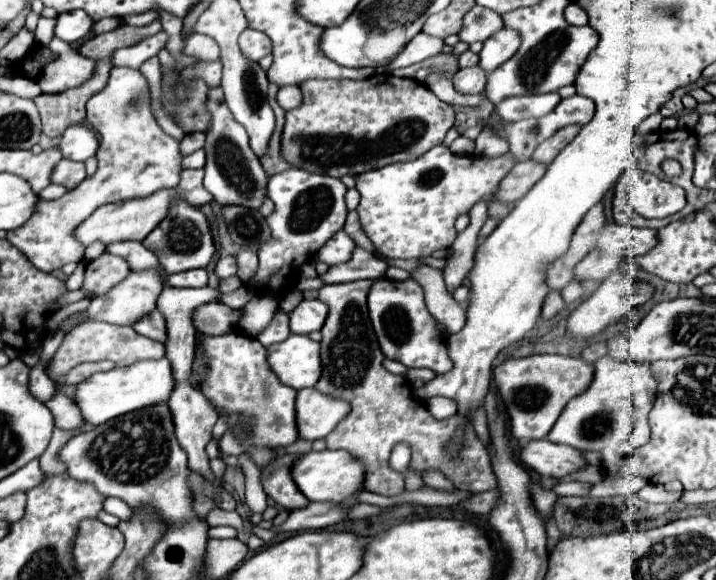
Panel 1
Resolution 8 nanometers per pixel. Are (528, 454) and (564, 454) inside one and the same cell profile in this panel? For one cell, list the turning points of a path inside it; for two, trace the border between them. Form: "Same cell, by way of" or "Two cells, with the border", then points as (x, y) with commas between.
Same cell, by way of (545, 457)

